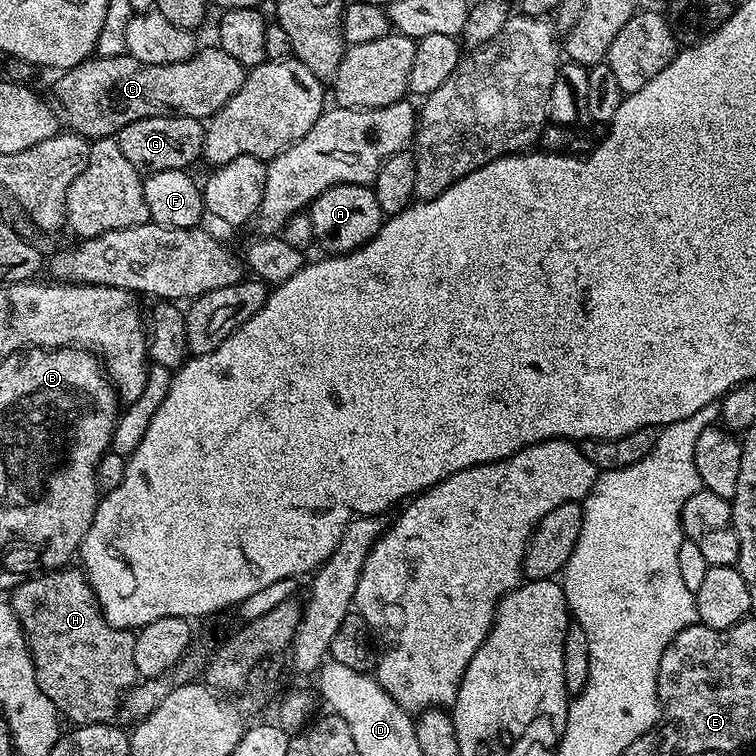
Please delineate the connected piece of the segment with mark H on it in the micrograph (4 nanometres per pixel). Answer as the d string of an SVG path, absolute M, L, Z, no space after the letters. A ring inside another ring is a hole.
M65 566L44 575L48 576L21 579L19 586L10 593L12 610L28 640L38 686L46 698L50 698L59 715L67 723L69 720L69 725L109 723L113 719L112 715L121 707L126 690L138 680L134 666L135 635L129 629L108 625L92 585L79 567Z

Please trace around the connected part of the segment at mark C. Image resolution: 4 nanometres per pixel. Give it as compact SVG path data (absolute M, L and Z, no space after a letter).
M218 46L197 51L186 62L173 64L147 64L127 54L96 54L78 66L61 71L52 84L51 99L68 128L93 141L115 137L122 126L130 126L130 122L142 118L185 116L207 121L242 90L245 75L245 68Z

